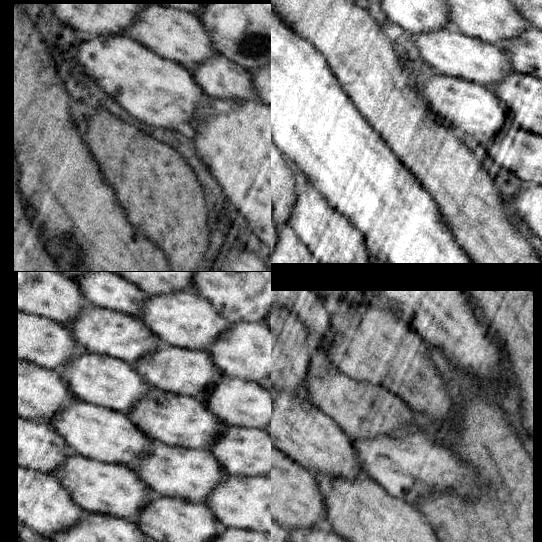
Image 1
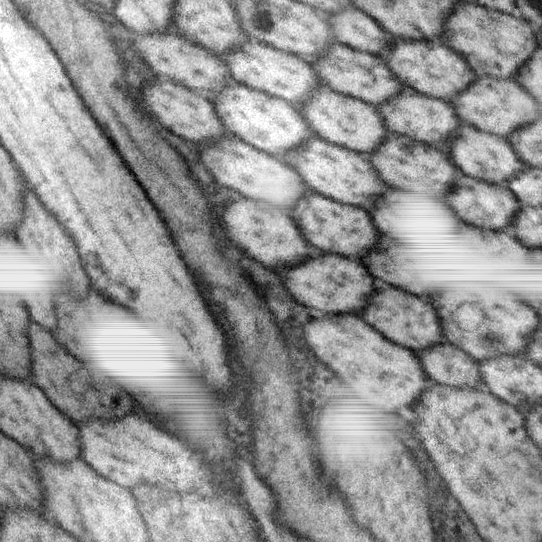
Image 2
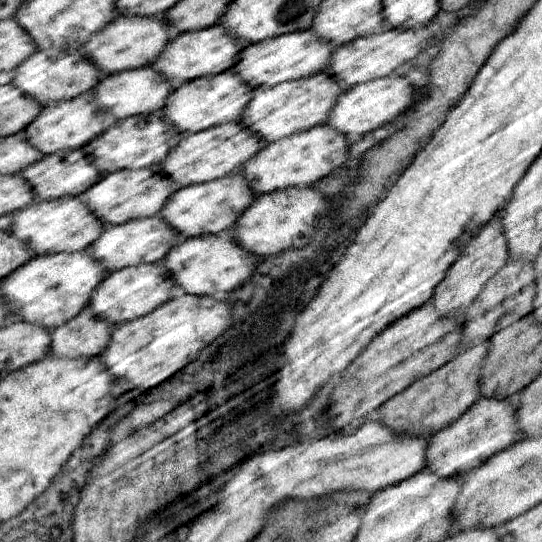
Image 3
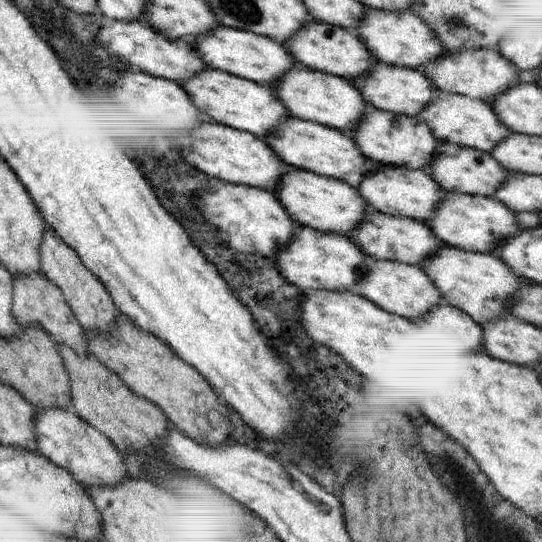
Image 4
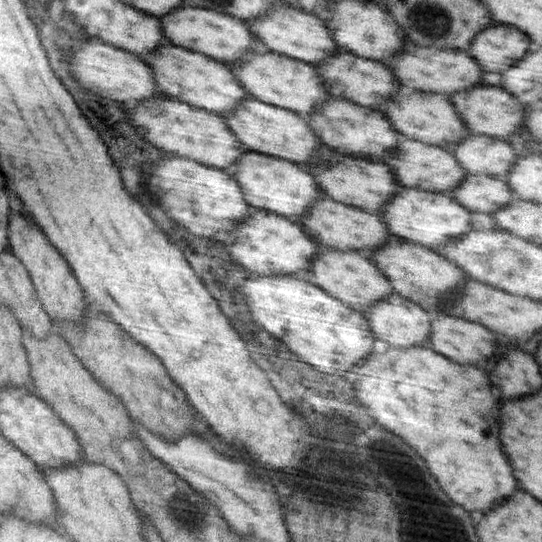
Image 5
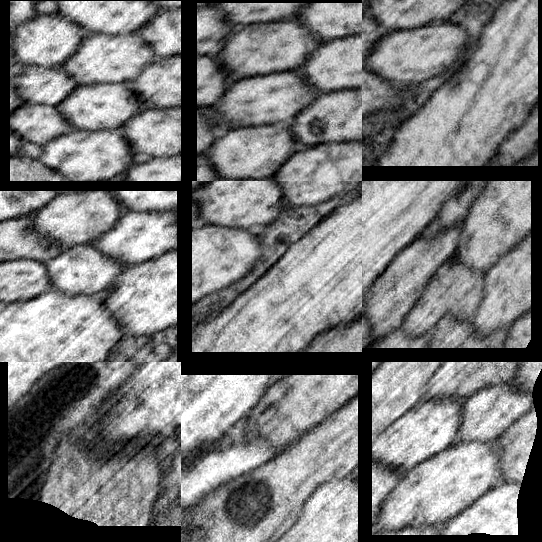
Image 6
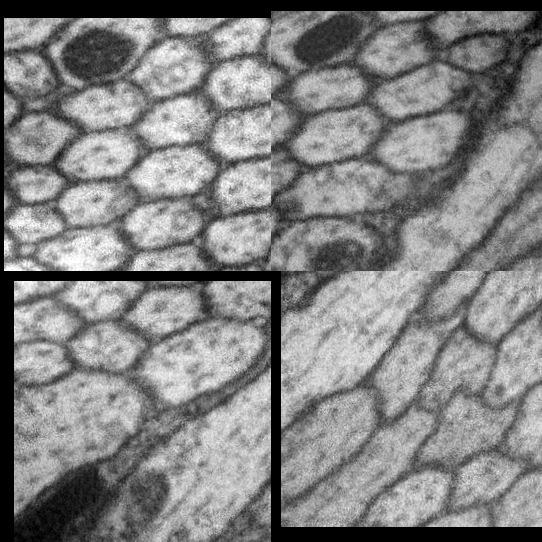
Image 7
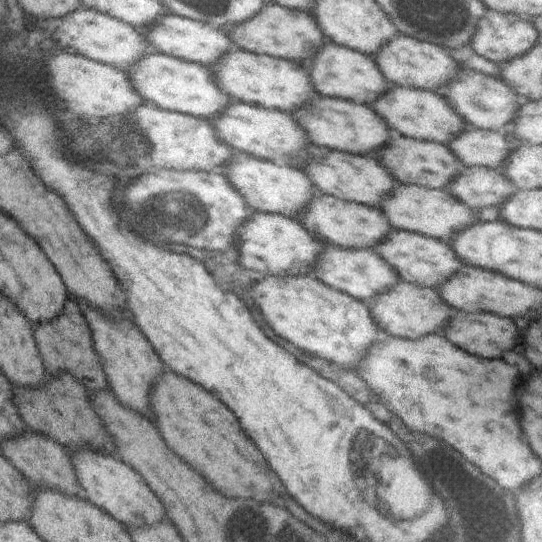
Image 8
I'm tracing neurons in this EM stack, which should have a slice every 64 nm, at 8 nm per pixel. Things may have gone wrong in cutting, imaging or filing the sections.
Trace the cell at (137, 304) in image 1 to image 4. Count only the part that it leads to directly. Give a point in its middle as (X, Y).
(326, 2)

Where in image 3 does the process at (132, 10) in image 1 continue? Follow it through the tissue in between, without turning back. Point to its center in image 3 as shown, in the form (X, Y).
(201, 266)

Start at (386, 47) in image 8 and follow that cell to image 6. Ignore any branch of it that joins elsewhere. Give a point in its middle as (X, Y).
(112, 13)

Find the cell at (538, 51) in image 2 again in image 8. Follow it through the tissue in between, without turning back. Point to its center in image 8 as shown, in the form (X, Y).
(500, 38)

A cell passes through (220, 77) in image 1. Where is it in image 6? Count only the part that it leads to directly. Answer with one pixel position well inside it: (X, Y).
(82, 271)

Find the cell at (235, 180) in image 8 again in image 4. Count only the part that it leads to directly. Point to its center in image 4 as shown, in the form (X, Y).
(332, 206)

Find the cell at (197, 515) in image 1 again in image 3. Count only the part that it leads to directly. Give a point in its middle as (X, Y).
(146, 241)

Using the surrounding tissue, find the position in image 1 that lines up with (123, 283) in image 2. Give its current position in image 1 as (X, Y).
(401, 304)

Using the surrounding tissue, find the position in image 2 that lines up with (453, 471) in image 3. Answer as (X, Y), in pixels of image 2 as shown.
(57, 464)

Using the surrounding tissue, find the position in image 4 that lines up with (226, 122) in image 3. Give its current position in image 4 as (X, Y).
(315, 122)

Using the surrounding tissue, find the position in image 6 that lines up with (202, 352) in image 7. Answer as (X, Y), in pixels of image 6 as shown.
(204, 256)

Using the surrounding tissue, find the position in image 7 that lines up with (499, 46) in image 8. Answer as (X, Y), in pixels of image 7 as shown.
(36, 81)

